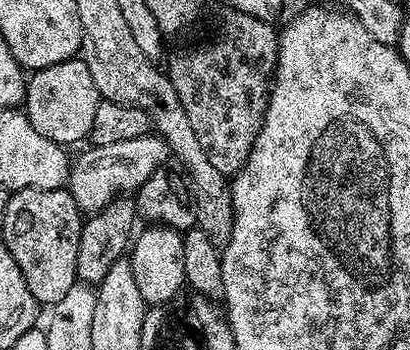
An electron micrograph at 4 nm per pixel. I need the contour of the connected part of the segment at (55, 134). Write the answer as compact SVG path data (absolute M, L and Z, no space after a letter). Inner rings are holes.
M73 58L58 62L54 66L37 68L28 76L28 89L22 105L30 126L50 138L50 142L61 146L87 141L94 126L94 113L97 112L102 97L98 86L94 86L94 77L83 58Z

